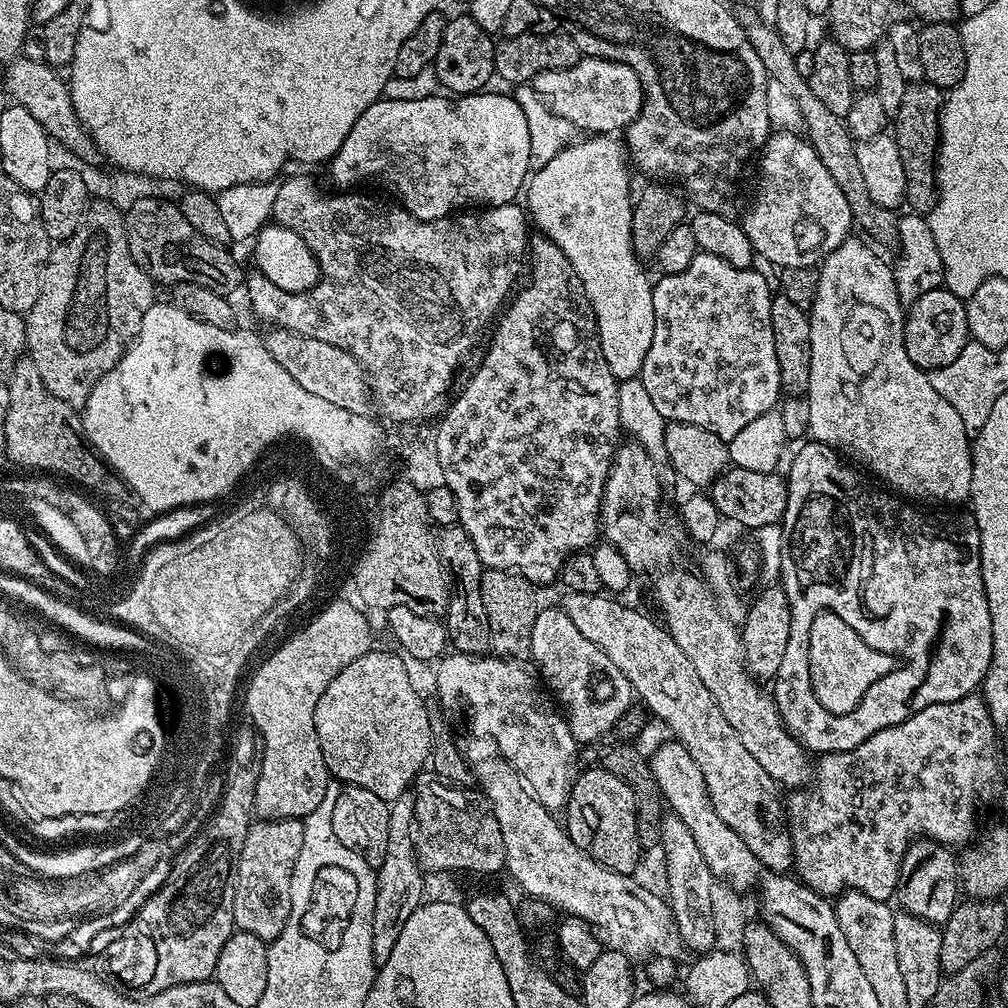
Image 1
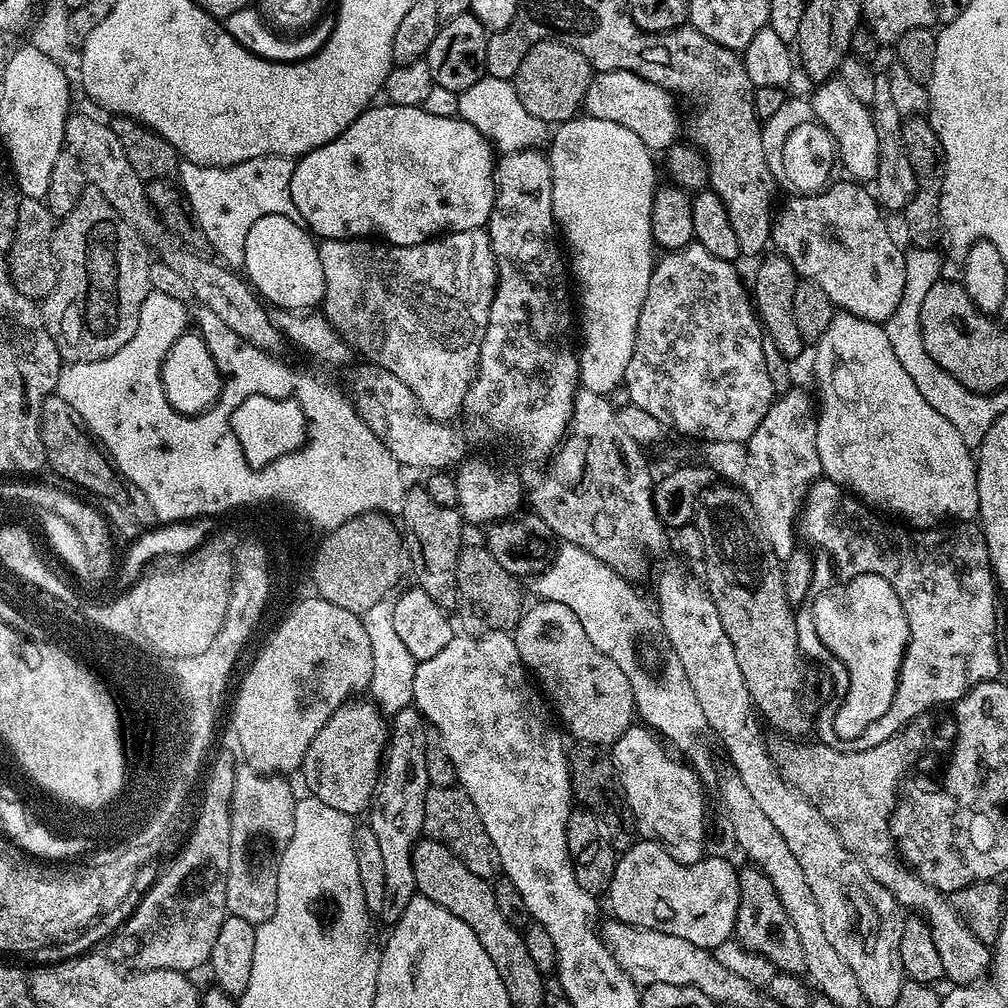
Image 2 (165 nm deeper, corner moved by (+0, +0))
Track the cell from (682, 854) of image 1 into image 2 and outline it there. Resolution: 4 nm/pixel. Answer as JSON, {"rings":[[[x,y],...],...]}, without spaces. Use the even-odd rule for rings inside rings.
{"rings":[[[633,726],[631,728],[627,728],[624,733],[620,735],[619,738],[617,738],[616,743],[611,745],[610,759],[613,765],[618,766],[618,780],[620,776],[621,784],[619,784],[619,787],[622,789],[622,792],[622,787],[624,787],[624,792],[626,795],[628,795],[629,805],[627,804],[627,807],[630,809],[635,823],[637,825],[645,824],[645,826],[648,827],[650,831],[652,831],[649,833],[651,833],[651,835],[655,837],[656,840],[663,844],[665,850],[667,850],[669,854],[677,859],[678,862],[684,864],[697,863],[699,860],[704,859],[706,855],[706,839],[704,840],[704,793],[706,793],[706,788],[701,784],[695,769],[692,768],[692,765],[680,758],[677,758],[678,760],[675,760],[675,758],[672,757],[666,749],[664,749],[664,746],[666,747],[665,741],[661,739],[661,737],[657,735],[657,733],[654,732],[651,728],[647,726]]]}

